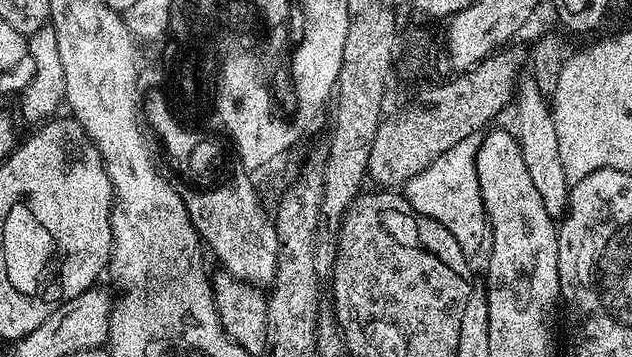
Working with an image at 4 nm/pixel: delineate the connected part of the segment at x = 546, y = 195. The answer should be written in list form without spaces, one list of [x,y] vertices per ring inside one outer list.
[[[528,76],[516,87],[514,110],[515,106],[514,133],[522,148],[522,160],[526,160],[526,172],[530,172],[530,180],[534,188],[538,188],[538,196],[542,196],[546,212],[550,212],[553,220],[563,219],[568,209],[570,183],[566,176],[566,168],[562,168],[562,156],[558,153],[558,128],[554,128],[549,97],[544,96],[538,90],[535,80]]]

